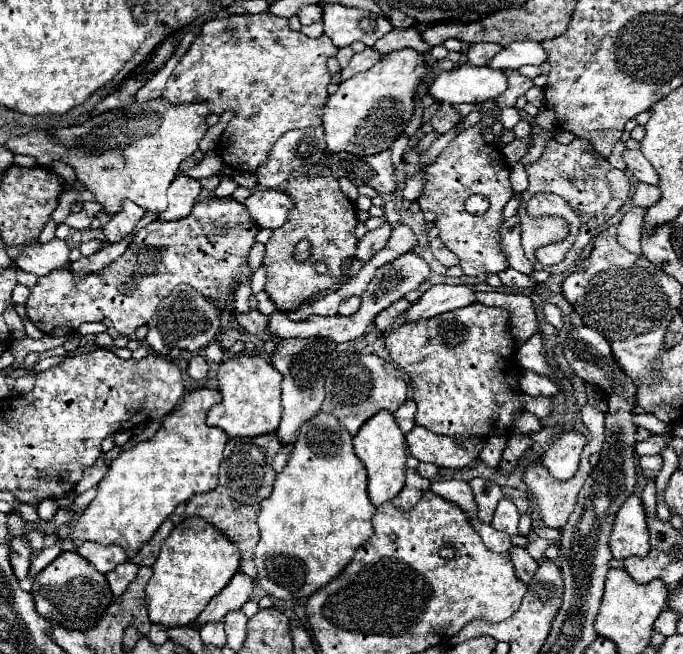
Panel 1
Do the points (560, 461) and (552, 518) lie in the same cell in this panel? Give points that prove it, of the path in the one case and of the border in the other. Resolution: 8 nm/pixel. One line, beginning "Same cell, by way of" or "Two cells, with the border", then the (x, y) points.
Two cells, with the border (542, 462), (546, 466), (546, 469), (548, 469), (548, 471), (556, 479), (559, 480), (571, 479), (576, 474), (579, 465)

